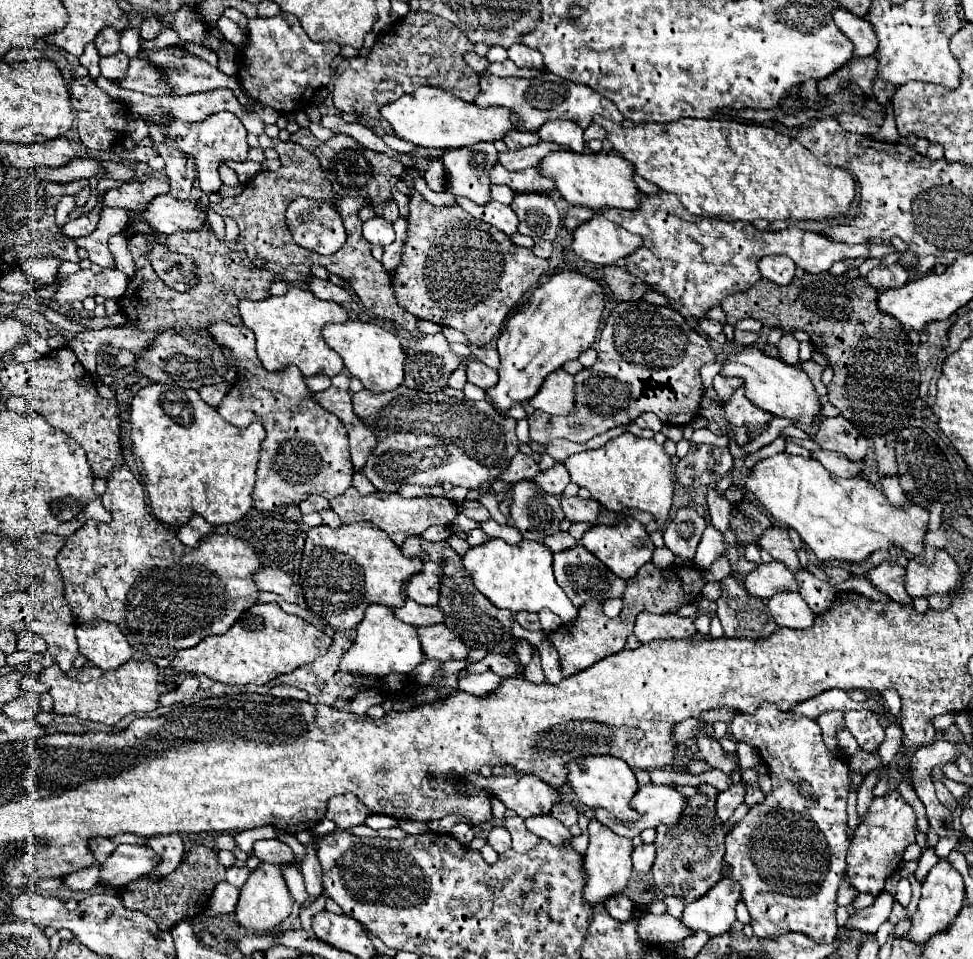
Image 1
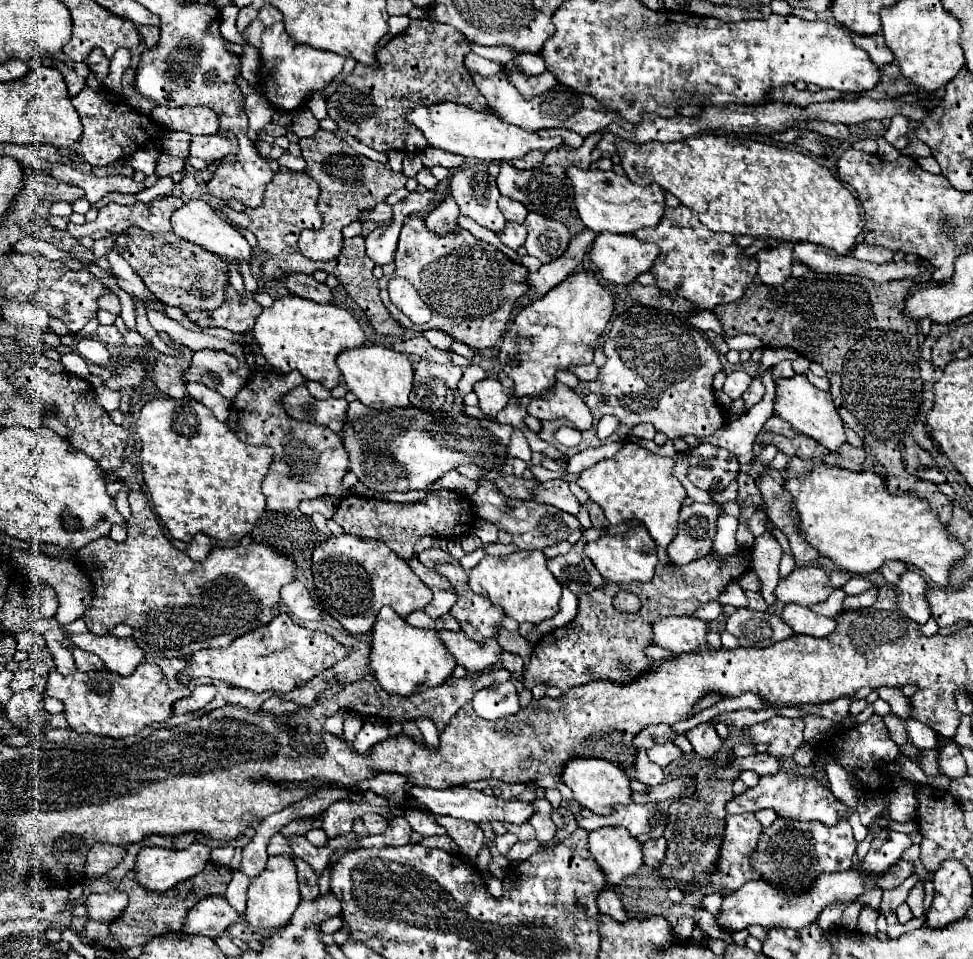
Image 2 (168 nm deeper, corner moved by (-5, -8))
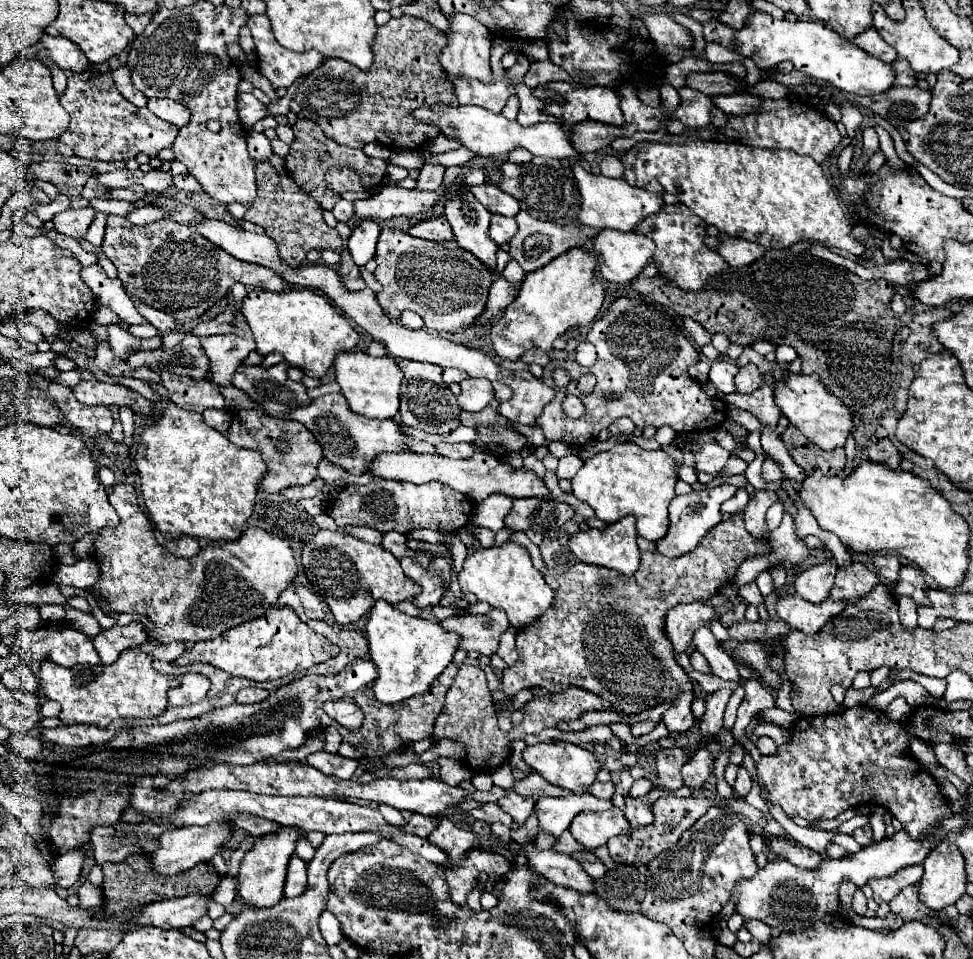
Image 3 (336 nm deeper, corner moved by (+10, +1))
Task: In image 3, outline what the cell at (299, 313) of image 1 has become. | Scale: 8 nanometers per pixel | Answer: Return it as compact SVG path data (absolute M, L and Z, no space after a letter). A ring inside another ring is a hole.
M255 288L245 296L241 312L251 326L261 356L281 352L289 366L297 366L313 378L323 378L333 364L335 354L353 350L359 342L359 334L347 318L341 316L327 298L313 290L287 290L277 294Z

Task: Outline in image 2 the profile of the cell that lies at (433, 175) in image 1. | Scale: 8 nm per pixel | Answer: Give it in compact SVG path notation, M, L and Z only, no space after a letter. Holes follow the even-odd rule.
M446 195L446 199L426 217L426 227L432 233L448 235L458 229L458 215L460 211L456 209L456 201L452 201L452 195Z

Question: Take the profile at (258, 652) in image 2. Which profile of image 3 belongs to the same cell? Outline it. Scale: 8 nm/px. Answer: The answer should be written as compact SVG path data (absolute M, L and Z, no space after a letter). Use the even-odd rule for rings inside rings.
M283 606L283 608L271 608L265 616L245 622L237 628L231 628L229 632L223 632L217 640L193 644L193 648L189 648L177 660L177 664L185 666L193 662L205 662L225 670L231 676L249 678L255 682L267 682L267 680L283 678L293 672L303 672L337 654L339 654L337 644L317 634L313 628L301 622L291 608Z

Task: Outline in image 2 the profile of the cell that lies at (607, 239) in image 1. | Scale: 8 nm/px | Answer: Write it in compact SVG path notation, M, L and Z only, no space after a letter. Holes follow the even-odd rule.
M600 233L590 251L590 259L602 277L616 285L634 283L638 275L650 271L658 255L658 245L638 241L634 235L616 233Z

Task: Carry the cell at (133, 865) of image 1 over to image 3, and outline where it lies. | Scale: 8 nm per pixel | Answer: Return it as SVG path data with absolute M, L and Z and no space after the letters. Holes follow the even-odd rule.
M209 824L209 826L189 826L189 828L169 828L157 838L159 848L149 854L151 868L155 874L163 876L173 876L179 872L185 872L199 862L209 862L215 854L217 848L223 846L231 836L231 830L225 824Z

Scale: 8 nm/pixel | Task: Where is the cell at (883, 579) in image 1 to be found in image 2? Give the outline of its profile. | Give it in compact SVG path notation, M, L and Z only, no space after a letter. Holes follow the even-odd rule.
M906 571L900 579L900 585L896 585L896 597L898 607L902 613L906 613L916 623L926 623L932 615L930 605L926 601L926 579L916 571Z

